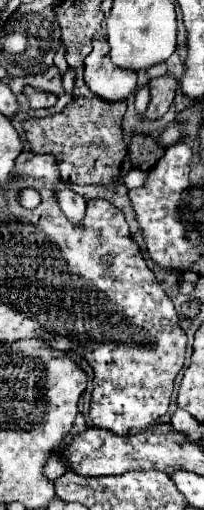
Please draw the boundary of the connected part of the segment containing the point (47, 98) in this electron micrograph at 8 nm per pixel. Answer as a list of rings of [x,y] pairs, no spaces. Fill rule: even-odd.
[[[26,88],[26,96],[30,98],[30,106],[32,108],[50,108],[56,104],[56,96],[48,94],[48,92],[40,92],[36,88]]]

